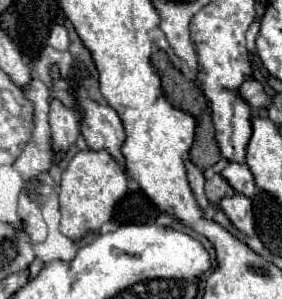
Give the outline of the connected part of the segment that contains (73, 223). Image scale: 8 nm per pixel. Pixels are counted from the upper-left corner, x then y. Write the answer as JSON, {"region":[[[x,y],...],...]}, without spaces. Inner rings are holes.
{"region":[[[81,150],[67,164],[59,188],[61,232],[71,240],[79,240],[87,232],[99,232],[113,216],[113,206],[127,194],[127,178],[107,150]]]}

